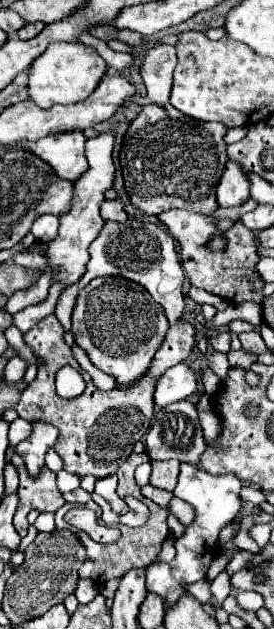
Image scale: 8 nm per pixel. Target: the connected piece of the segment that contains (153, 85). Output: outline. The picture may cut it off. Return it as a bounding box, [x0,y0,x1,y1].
[140,44,176,104]

